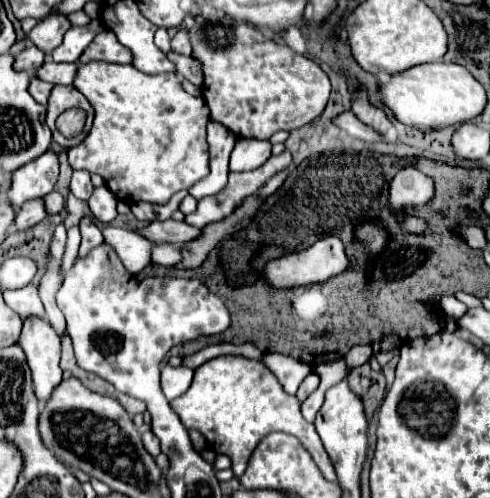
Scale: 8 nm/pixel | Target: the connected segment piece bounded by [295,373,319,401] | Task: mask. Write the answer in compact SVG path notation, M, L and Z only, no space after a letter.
M311 373L309 377L303 379L303 383L299 385L295 397L297 397L299 401L305 401L305 399L307 399L307 397L317 389L317 387L319 387L319 375L317 375L317 373Z

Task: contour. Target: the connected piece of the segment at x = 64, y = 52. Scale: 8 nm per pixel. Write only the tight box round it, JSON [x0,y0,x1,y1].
[53,19,103,63]

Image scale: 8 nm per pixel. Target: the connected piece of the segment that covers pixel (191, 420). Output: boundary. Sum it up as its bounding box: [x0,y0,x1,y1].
[171,355,335,481]

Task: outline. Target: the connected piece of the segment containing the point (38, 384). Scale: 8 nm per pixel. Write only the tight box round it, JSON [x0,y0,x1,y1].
[19,319,61,405]

